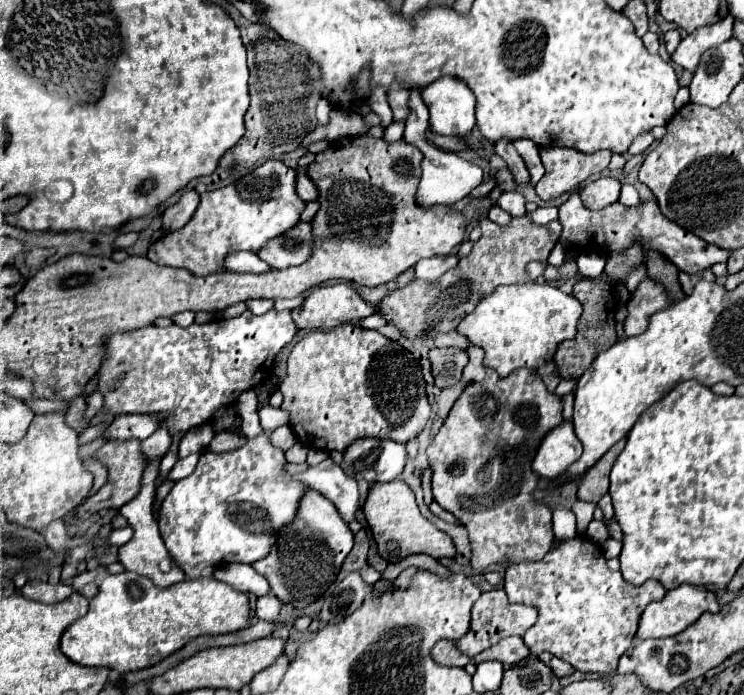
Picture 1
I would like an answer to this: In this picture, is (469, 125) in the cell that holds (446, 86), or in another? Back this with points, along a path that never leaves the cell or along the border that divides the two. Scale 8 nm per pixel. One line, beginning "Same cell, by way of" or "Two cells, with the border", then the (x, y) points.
Same cell, by way of (461, 106), (465, 122)

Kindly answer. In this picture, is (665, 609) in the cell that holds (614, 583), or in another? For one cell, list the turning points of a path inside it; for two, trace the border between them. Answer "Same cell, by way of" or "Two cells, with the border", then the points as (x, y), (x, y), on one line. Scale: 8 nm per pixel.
Two cells, with the border (635, 641), (635, 633), (637, 632), (641, 615), (651, 603), (661, 601), (667, 594), (667, 591)

